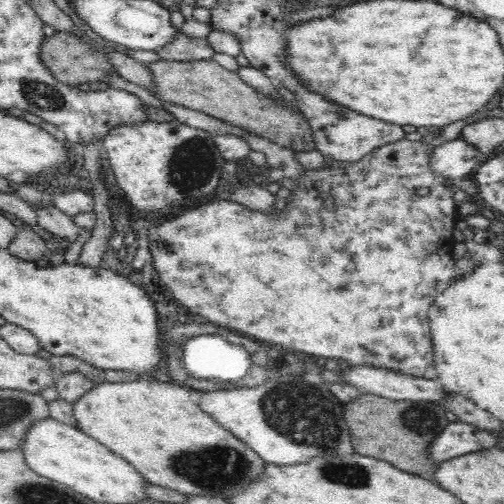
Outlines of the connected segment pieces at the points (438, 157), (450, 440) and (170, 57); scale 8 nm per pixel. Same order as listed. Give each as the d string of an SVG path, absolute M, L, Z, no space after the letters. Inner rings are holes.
M459 137L435 148L433 154L434 172L452 180L473 177L477 168L491 155L482 152L467 140Z
M454 422L450 423L446 430L442 431L441 436L433 442L431 456L434 456L434 461L441 464L456 456L499 447L498 444L502 439L502 436L496 437L493 432L479 429L471 424Z
M180 32L172 44L160 49L157 53L164 61L196 62L212 59L215 50L207 39L190 37Z

